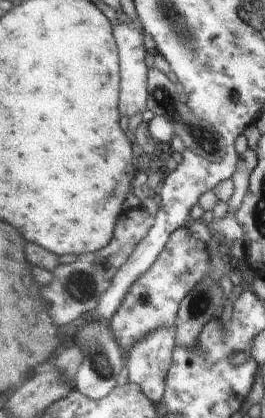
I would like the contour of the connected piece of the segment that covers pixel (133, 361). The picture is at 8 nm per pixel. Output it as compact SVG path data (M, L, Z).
M175 323L168 329L156 330L147 338L139 339L134 346L128 351L127 366L130 371L130 381L143 387L146 395L153 402L160 402L166 393L167 375L170 373L172 361L174 361L174 351L176 346Z

